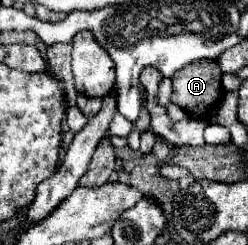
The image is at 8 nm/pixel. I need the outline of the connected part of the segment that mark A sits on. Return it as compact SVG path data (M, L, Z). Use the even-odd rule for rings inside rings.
M200 59L186 65L172 77L172 103L190 111L194 117L208 113L222 97L222 75L224 73L220 71L218 63L210 59Z

